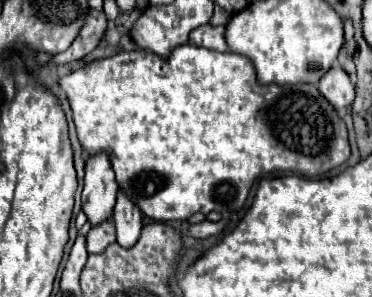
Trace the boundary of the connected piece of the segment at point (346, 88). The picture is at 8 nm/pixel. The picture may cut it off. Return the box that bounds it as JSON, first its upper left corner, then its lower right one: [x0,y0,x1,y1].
[318,64,354,112]

